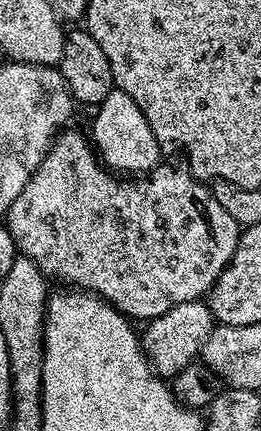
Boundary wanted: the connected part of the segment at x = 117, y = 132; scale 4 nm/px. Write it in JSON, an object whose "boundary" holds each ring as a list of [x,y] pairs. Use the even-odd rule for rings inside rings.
{"boundary":[[[117,89],[110,91],[108,97],[97,108],[98,116],[94,119],[94,135],[92,143],[100,156],[101,162],[105,164],[111,172],[145,173],[153,171],[159,166],[161,155],[164,155],[164,148],[156,141],[140,105],[128,97],[128,93]]]}

